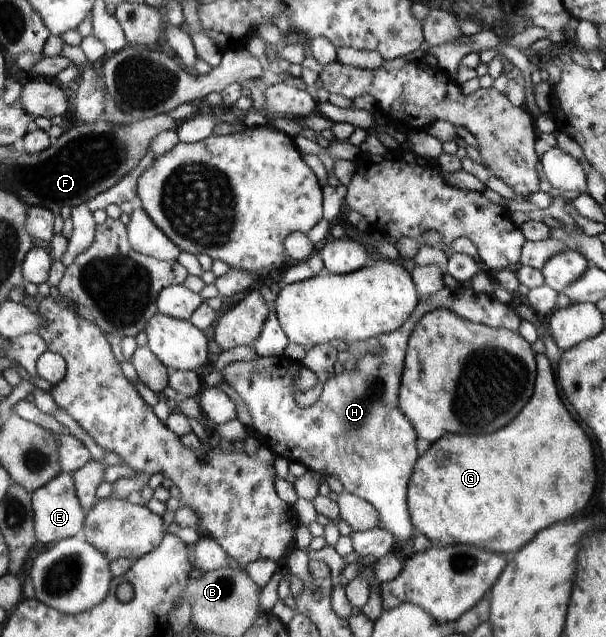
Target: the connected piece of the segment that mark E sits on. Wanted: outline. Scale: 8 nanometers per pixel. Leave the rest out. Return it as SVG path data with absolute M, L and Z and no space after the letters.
M61 472L54 480L34 491L30 496L34 515L34 530L38 542L56 544L61 540L82 534L86 515L78 502L71 474Z

